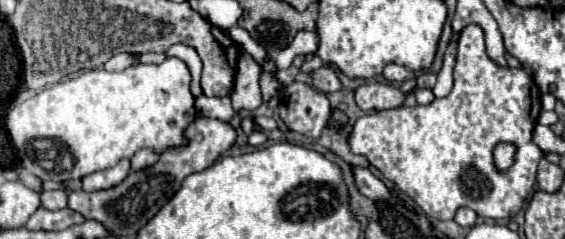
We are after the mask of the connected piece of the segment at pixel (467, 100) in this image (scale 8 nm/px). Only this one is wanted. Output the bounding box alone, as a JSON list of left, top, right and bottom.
[350,24,542,220]

